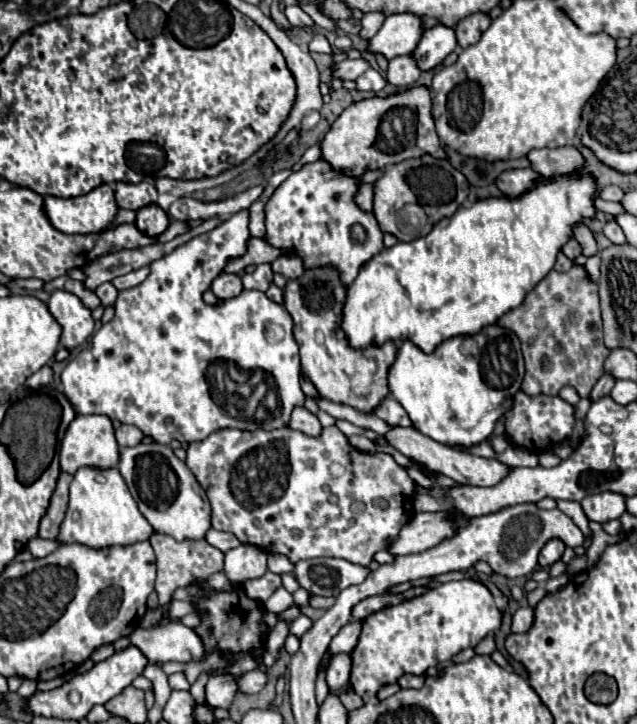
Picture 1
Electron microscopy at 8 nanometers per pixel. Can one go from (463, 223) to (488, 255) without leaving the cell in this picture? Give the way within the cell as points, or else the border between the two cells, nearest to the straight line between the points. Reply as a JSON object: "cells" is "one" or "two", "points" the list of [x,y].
{"cells":"one","points":[[476,238]]}

